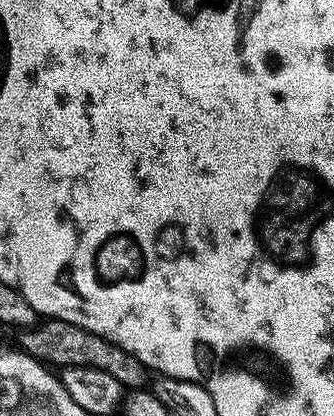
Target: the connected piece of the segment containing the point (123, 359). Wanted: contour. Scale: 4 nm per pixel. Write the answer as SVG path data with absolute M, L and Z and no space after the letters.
M51 318L41 319L30 328L19 333L19 351L30 354L41 364L55 366L63 370L68 366L86 366L90 370L102 370L110 374L110 378L118 378L118 382L125 390L140 390L145 387L144 379L150 376L149 369L145 368L134 354L126 354L122 346L114 346L106 338L94 334L90 330L82 330L82 326L74 326L70 322L62 322Z

